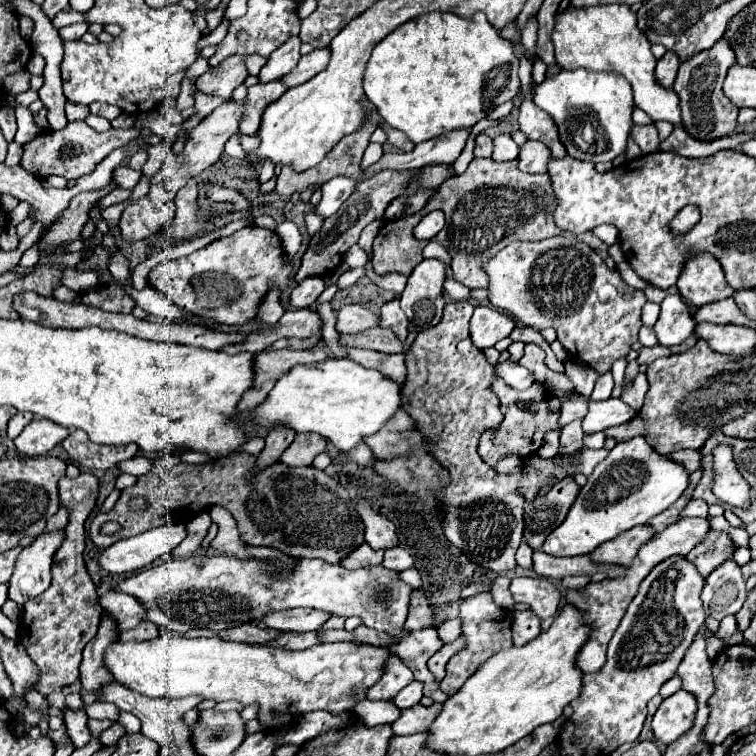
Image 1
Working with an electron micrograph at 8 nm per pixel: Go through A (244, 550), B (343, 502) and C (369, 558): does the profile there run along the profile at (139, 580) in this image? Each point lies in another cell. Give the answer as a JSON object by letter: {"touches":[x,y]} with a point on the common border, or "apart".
{"A":{"touches":[260,557]},"B":{"touches":[318,557]},"C":{"touches":[359,567]}}

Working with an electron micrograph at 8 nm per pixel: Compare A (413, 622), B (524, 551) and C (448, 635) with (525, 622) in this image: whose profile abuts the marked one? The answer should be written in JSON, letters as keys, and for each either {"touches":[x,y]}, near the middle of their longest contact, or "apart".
{"A":"apart","B":"apart","C":"apart"}

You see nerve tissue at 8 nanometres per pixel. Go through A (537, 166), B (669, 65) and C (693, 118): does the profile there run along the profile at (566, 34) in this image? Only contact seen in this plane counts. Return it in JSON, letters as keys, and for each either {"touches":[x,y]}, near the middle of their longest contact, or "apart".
{"A":"apart","B":{"touches":[655,77]},"C":{"touches":[679,103]}}

